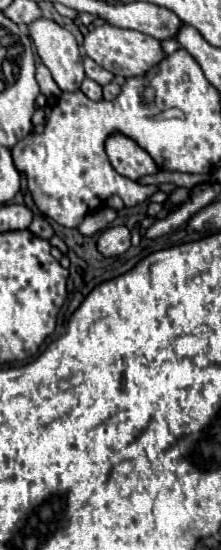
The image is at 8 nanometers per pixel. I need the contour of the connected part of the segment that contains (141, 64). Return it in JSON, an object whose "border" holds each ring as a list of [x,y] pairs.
{"border":[[[110,24],[98,26],[94,30],[90,30],[84,36],[84,52],[96,60],[102,68],[108,68],[114,76],[118,76],[120,80],[132,78],[132,76],[144,76],[150,68],[154,68],[156,64],[160,64],[164,60],[164,50],[162,50],[162,42],[146,36],[142,32],[136,30],[122,30],[122,28],[112,28]]]}

